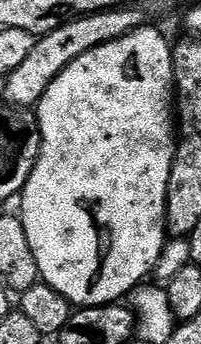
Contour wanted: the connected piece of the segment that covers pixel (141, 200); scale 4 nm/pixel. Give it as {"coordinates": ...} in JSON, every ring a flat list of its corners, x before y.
{"coordinates":[[148,28,136,29,122,39,114,39,110,43,94,47,90,51,86,51,86,55,74,59,74,63,65,67,58,75,58,79,54,79,54,83,50,83,46,95,42,95,38,106,40,154,36,160,34,171,18,198,18,204,20,204,18,216,24,224,26,239,30,239,30,251,34,251,34,260,38,263,40,281,54,287,54,291,58,291,58,295,62,295,76,307,111,305,127,298,132,290,156,268,170,237,166,219,166,203,168,202,168,184,172,174,172,164,176,158,178,144,178,121,174,116,173,46,170,41,168,45,167,39,158,30]]}

